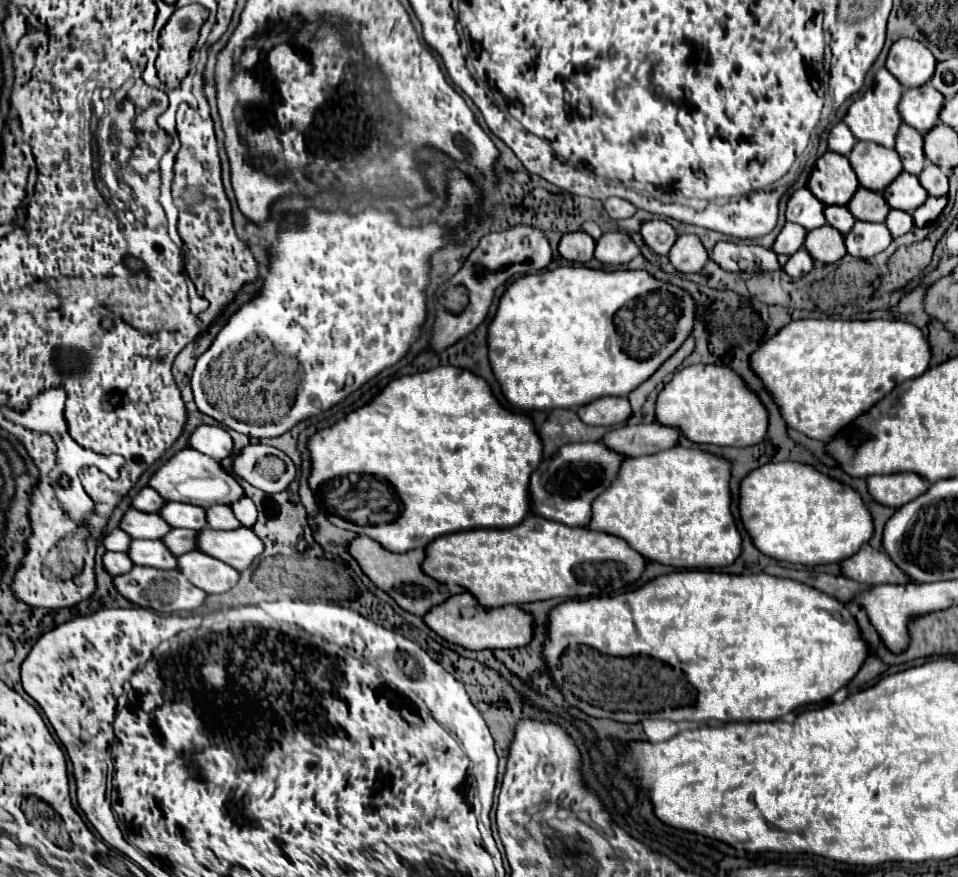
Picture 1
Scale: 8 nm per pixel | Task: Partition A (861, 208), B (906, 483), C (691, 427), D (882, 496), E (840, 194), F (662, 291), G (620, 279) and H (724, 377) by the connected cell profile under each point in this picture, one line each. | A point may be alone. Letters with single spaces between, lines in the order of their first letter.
A
B D
C H
E
F G

